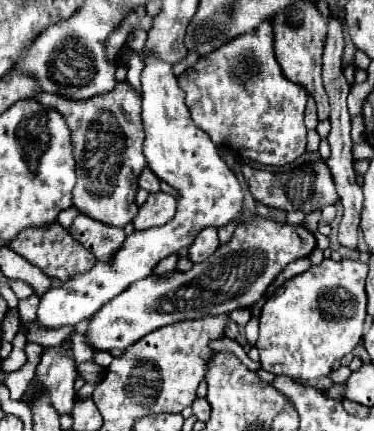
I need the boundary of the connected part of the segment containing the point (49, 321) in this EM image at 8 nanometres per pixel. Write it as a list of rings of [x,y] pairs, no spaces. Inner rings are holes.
[[[154,56],[146,58],[146,66],[142,70],[142,122],[146,132],[144,156],[148,160],[148,168],[152,168],[160,180],[176,188],[180,194],[176,214],[164,226],[132,232],[110,264],[96,262],[90,272],[74,276],[60,288],[50,288],[44,298],[40,298],[36,318],[44,328],[60,328],[66,324],[74,326],[80,320],[92,318],[92,314],[96,314],[116,294],[124,292],[132,282],[148,278],[160,260],[192,246],[200,230],[242,222],[244,194],[238,178],[218,156],[218,150],[208,134],[192,122],[184,104],[184,92],[178,88],[176,76],[172,74],[172,64]]]

